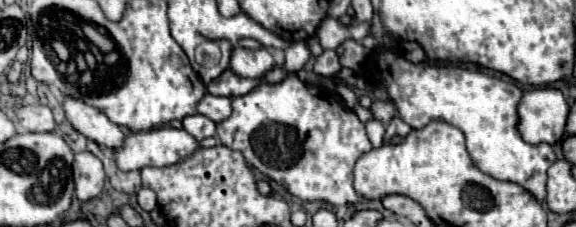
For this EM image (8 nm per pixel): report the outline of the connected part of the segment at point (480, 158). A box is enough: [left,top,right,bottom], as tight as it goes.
[376,50,556,202]

